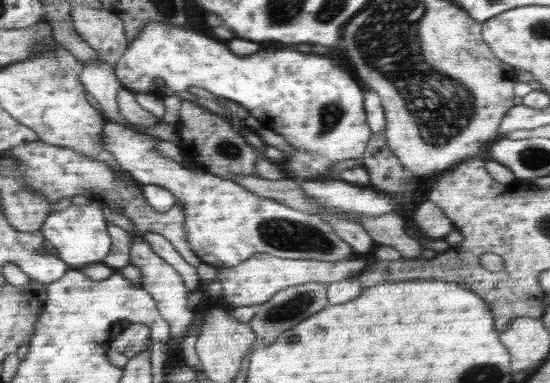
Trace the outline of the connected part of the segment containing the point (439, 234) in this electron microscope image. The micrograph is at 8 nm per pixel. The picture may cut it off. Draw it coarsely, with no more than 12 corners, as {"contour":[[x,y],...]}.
{"contour":[[429,200],[419,203],[412,224],[430,240],[454,231],[452,220]]}

